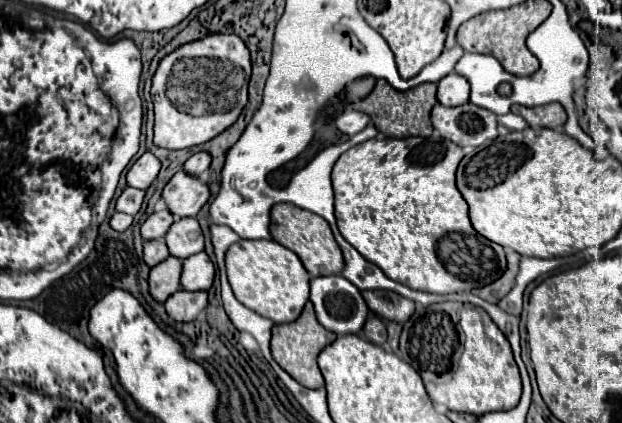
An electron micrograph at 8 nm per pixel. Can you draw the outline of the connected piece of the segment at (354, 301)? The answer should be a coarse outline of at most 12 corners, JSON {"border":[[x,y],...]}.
{"border":[[311,278],[309,300],[329,332],[357,334],[369,308],[349,280]]}

